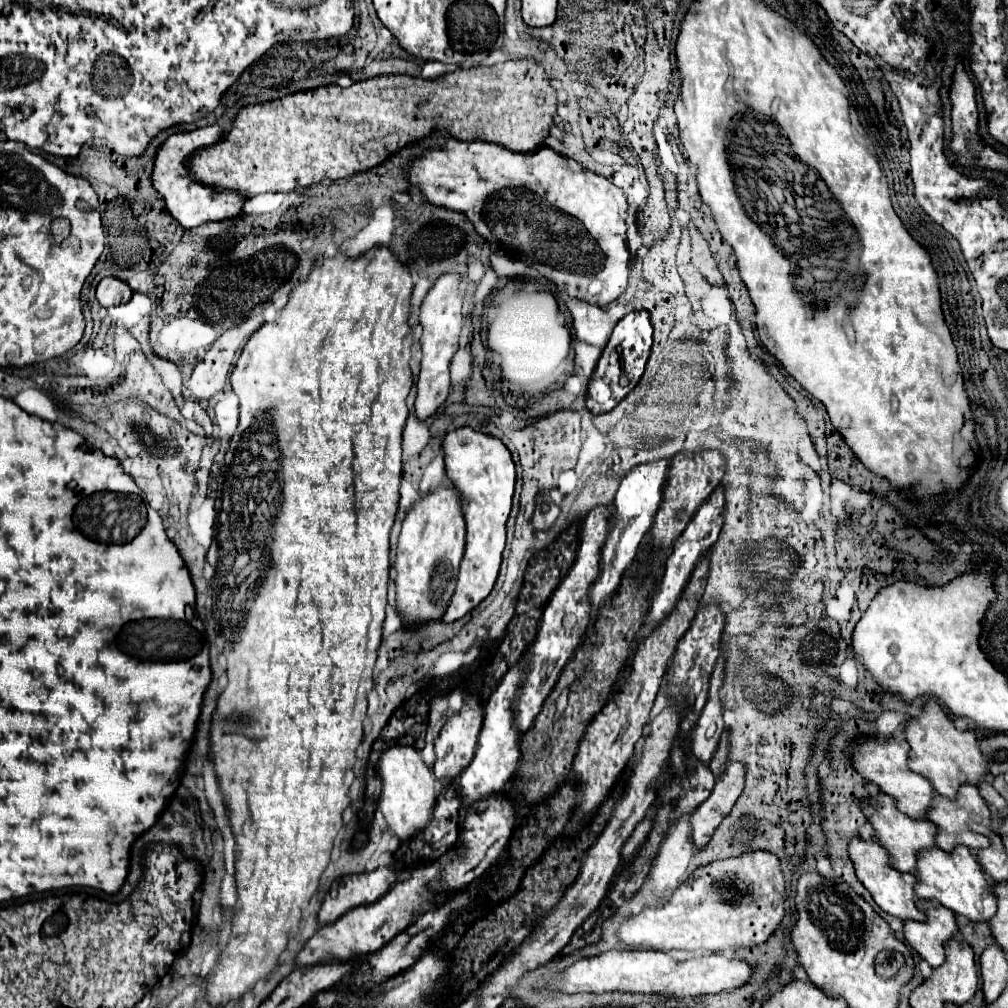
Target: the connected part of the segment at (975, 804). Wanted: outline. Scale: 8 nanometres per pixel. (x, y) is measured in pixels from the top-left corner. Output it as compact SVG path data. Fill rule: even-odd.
M963 784L963 788L959 788L959 796L955 796L955 800L949 800L945 796L935 794L931 800L931 808L927 808L927 818L935 826L939 826L939 836L935 842L941 850L949 852L951 848L955 848L955 844L965 844L965 846L975 848L975 850L989 846L989 840L985 836L971 832L967 826L967 822L989 822L989 818L991 818L985 800L979 796L977 788L971 784Z

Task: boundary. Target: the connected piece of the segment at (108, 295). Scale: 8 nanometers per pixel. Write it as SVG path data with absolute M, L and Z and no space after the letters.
M113 276L103 278L97 286L97 300L103 308L125 304L131 300L131 294L133 294L133 290L129 288L129 284L119 278L113 278Z

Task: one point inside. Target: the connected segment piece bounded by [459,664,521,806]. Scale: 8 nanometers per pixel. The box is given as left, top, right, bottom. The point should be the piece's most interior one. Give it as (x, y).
(497, 755)

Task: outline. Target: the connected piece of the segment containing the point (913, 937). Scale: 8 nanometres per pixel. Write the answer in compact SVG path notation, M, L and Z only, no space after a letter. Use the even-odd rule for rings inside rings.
M917 900L919 910L927 914L925 922L911 922L903 924L905 940L919 952L923 960L929 962L931 968L937 968L945 960L943 942L953 936L957 930L955 914L947 912L943 904L935 904L935 900Z

